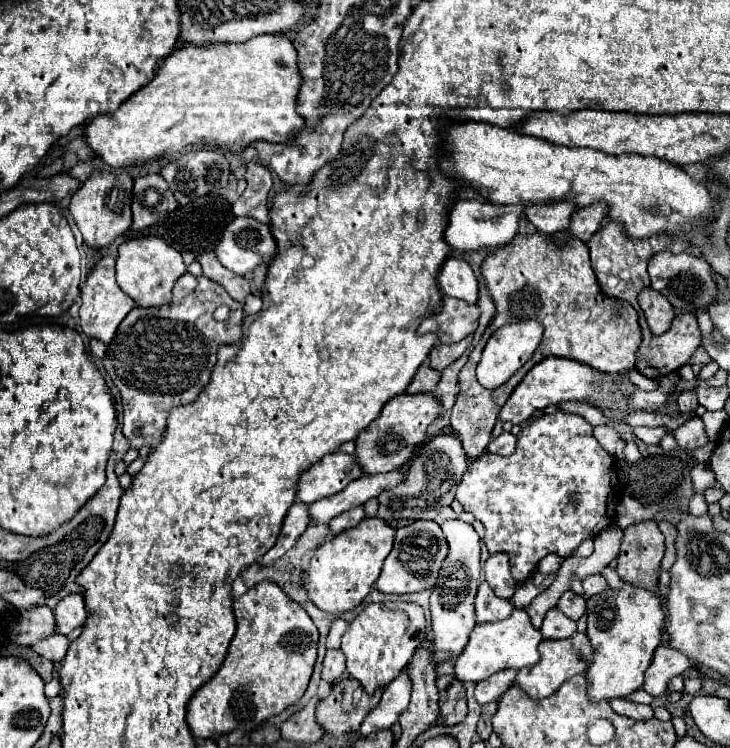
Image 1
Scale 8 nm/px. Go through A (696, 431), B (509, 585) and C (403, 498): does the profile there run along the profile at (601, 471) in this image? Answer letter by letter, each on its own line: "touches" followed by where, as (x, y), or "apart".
A: apart
B: touches (509, 564)
C: touches (461, 479)

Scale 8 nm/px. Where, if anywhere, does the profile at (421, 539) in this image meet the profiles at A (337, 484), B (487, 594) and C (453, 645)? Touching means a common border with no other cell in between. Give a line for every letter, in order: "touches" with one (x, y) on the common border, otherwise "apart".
A: apart
B: apart
C: touches (447, 555)

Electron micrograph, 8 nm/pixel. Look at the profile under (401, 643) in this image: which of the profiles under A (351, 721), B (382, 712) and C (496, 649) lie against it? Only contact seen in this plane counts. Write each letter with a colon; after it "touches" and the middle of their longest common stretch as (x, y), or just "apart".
A: touches (363, 687)
B: touches (395, 677)
C: apart

